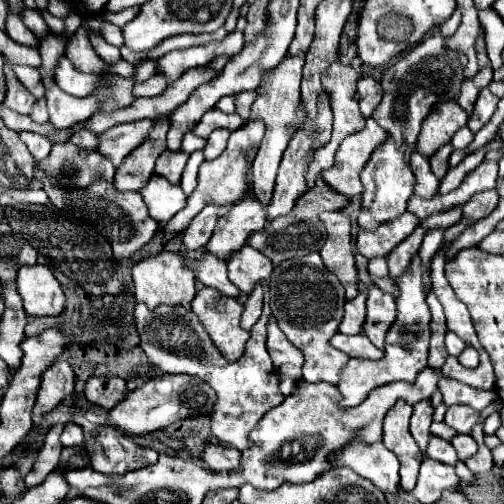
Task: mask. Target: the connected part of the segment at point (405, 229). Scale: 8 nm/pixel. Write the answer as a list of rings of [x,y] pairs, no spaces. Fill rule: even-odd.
[[[404,213],[398,219],[380,225],[376,231],[360,229],[356,237],[356,247],[366,259],[386,257],[390,255],[392,247],[396,247],[396,243],[402,243],[408,235],[412,235],[416,223],[418,219],[412,213]]]

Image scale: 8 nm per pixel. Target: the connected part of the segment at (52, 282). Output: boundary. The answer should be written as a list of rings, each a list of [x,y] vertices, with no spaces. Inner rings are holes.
[[[24,265],[18,271],[18,293],[28,315],[60,315],[64,311],[64,291],[46,265]]]

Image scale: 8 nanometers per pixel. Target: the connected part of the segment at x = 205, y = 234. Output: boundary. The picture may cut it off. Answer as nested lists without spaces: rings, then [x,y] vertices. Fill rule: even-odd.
[[[206,205],[202,213],[198,213],[194,217],[194,221],[190,223],[190,227],[184,231],[182,235],[182,243],[186,249],[202,249],[204,243],[208,243],[208,239],[212,237],[212,231],[216,227],[218,221],[218,207],[214,205]]]

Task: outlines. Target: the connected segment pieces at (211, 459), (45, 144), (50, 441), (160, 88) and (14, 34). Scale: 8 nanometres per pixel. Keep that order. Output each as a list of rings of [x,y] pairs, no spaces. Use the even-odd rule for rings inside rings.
[[[214,443],[204,445],[202,459],[212,471],[232,471],[240,465],[240,453],[234,447]]]
[[[27,131],[21,132],[19,136],[26,143],[26,147],[32,151],[32,155],[34,155],[36,161],[42,161],[42,159],[48,157],[48,153],[50,153],[50,141],[46,137]]]
[[[54,427],[48,431],[46,441],[44,441],[42,449],[38,451],[38,457],[36,457],[30,473],[24,479],[24,485],[28,489],[40,485],[46,479],[46,475],[60,465],[60,453],[62,453],[60,435],[62,435],[62,427]]]
[[[154,75],[144,83],[136,83],[132,93],[136,97],[154,97],[154,95],[162,95],[166,89],[168,89],[168,81],[162,75]]]
[[[8,13],[8,19],[6,19],[6,29],[8,29],[8,37],[14,39],[16,43],[22,43],[22,45],[30,45],[30,47],[38,47],[40,41],[32,35],[32,31],[22,23],[22,19],[14,13]]]

